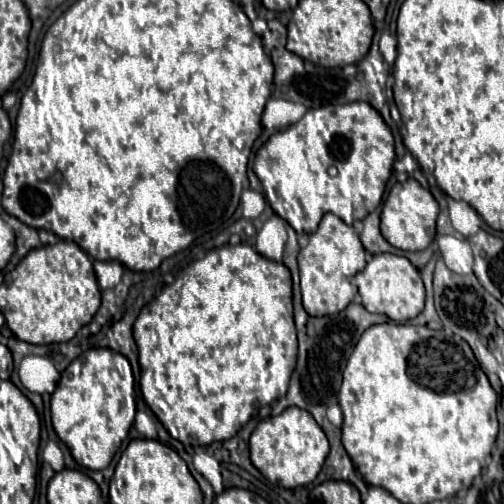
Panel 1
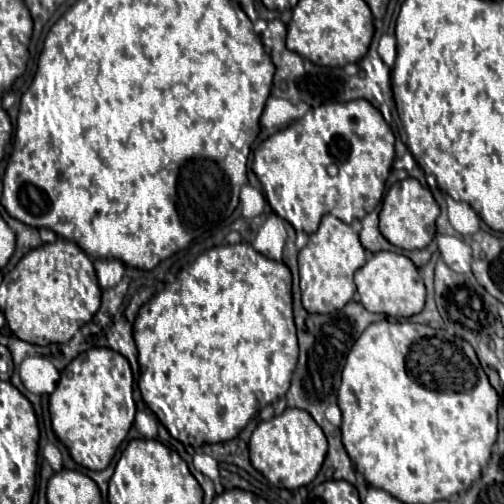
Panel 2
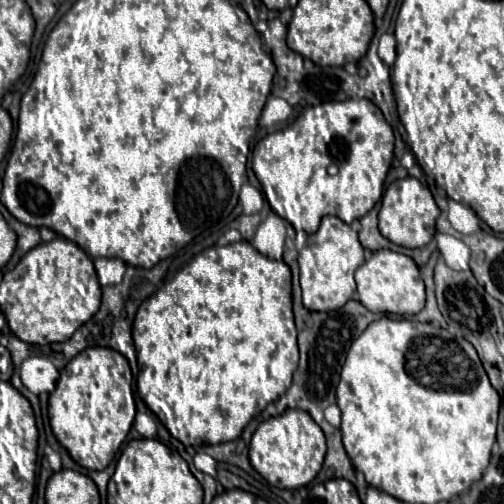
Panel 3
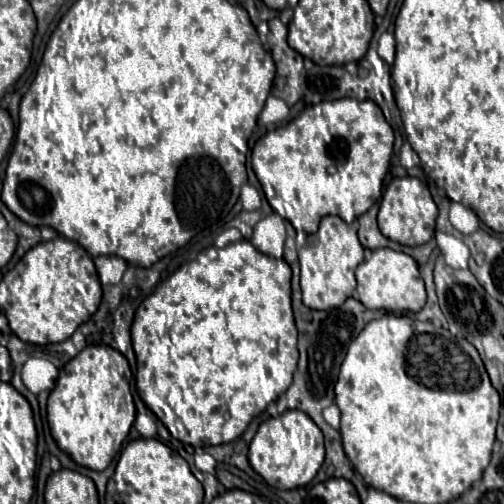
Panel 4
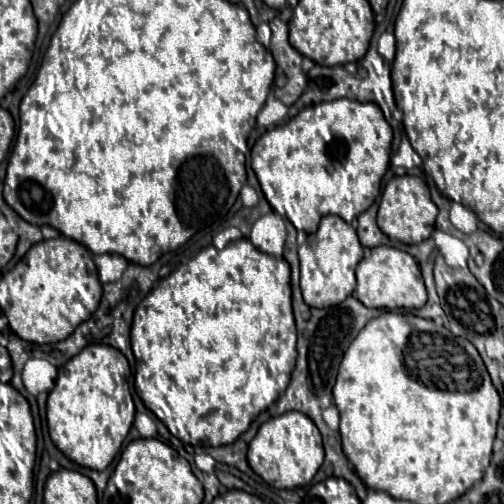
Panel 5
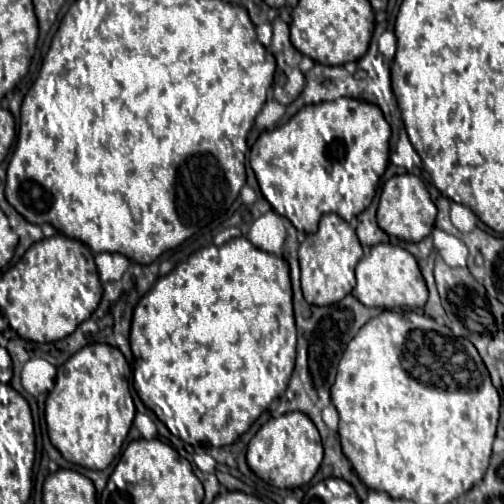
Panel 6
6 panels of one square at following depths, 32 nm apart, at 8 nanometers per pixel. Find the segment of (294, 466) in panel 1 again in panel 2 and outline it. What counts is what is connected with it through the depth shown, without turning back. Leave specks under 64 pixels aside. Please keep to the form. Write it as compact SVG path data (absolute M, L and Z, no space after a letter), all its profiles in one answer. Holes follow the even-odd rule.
M286 408L280 416L274 416L268 422L260 422L250 438L250 462L264 474L264 478L280 488L300 488L310 484L322 468L322 462L328 452L328 442L322 428L300 408Z

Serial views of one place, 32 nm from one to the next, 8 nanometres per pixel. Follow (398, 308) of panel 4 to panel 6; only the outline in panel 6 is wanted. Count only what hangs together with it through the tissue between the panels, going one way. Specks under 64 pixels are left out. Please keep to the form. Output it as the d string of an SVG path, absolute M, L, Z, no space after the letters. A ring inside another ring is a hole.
M376 244L376 248L372 248L370 254L360 260L360 264L356 266L354 292L364 306L386 308L386 310L404 308L404 306L422 308L428 300L428 290L416 258L408 250L392 244Z

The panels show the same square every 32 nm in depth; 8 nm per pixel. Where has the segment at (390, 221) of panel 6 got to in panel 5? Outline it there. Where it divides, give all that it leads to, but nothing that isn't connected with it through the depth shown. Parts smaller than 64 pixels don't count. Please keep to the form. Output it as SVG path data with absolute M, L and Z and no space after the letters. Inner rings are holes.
M394 176L382 192L380 208L378 208L378 224L388 238L394 238L402 244L420 244L432 236L436 214L438 214L438 208L430 198L428 186L420 178Z

